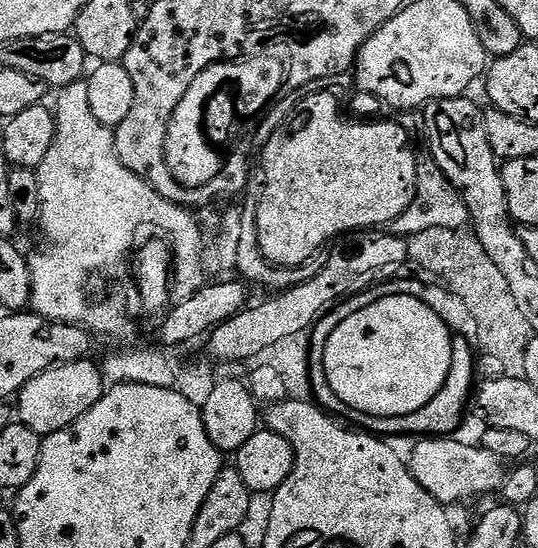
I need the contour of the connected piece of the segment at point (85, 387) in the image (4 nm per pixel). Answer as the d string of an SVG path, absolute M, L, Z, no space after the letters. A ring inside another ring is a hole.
M91 360L62 362L60 366L51 366L45 372L33 376L33 380L29 380L29 384L23 386L17 395L17 403L19 402L17 418L22 425L28 426L30 430L37 432L41 436L61 432L61 428L72 426L77 419L85 416L85 412L89 412L89 408L93 408L93 404L97 404L97 400L101 400L104 393L103 372L96 363L94 366Z

